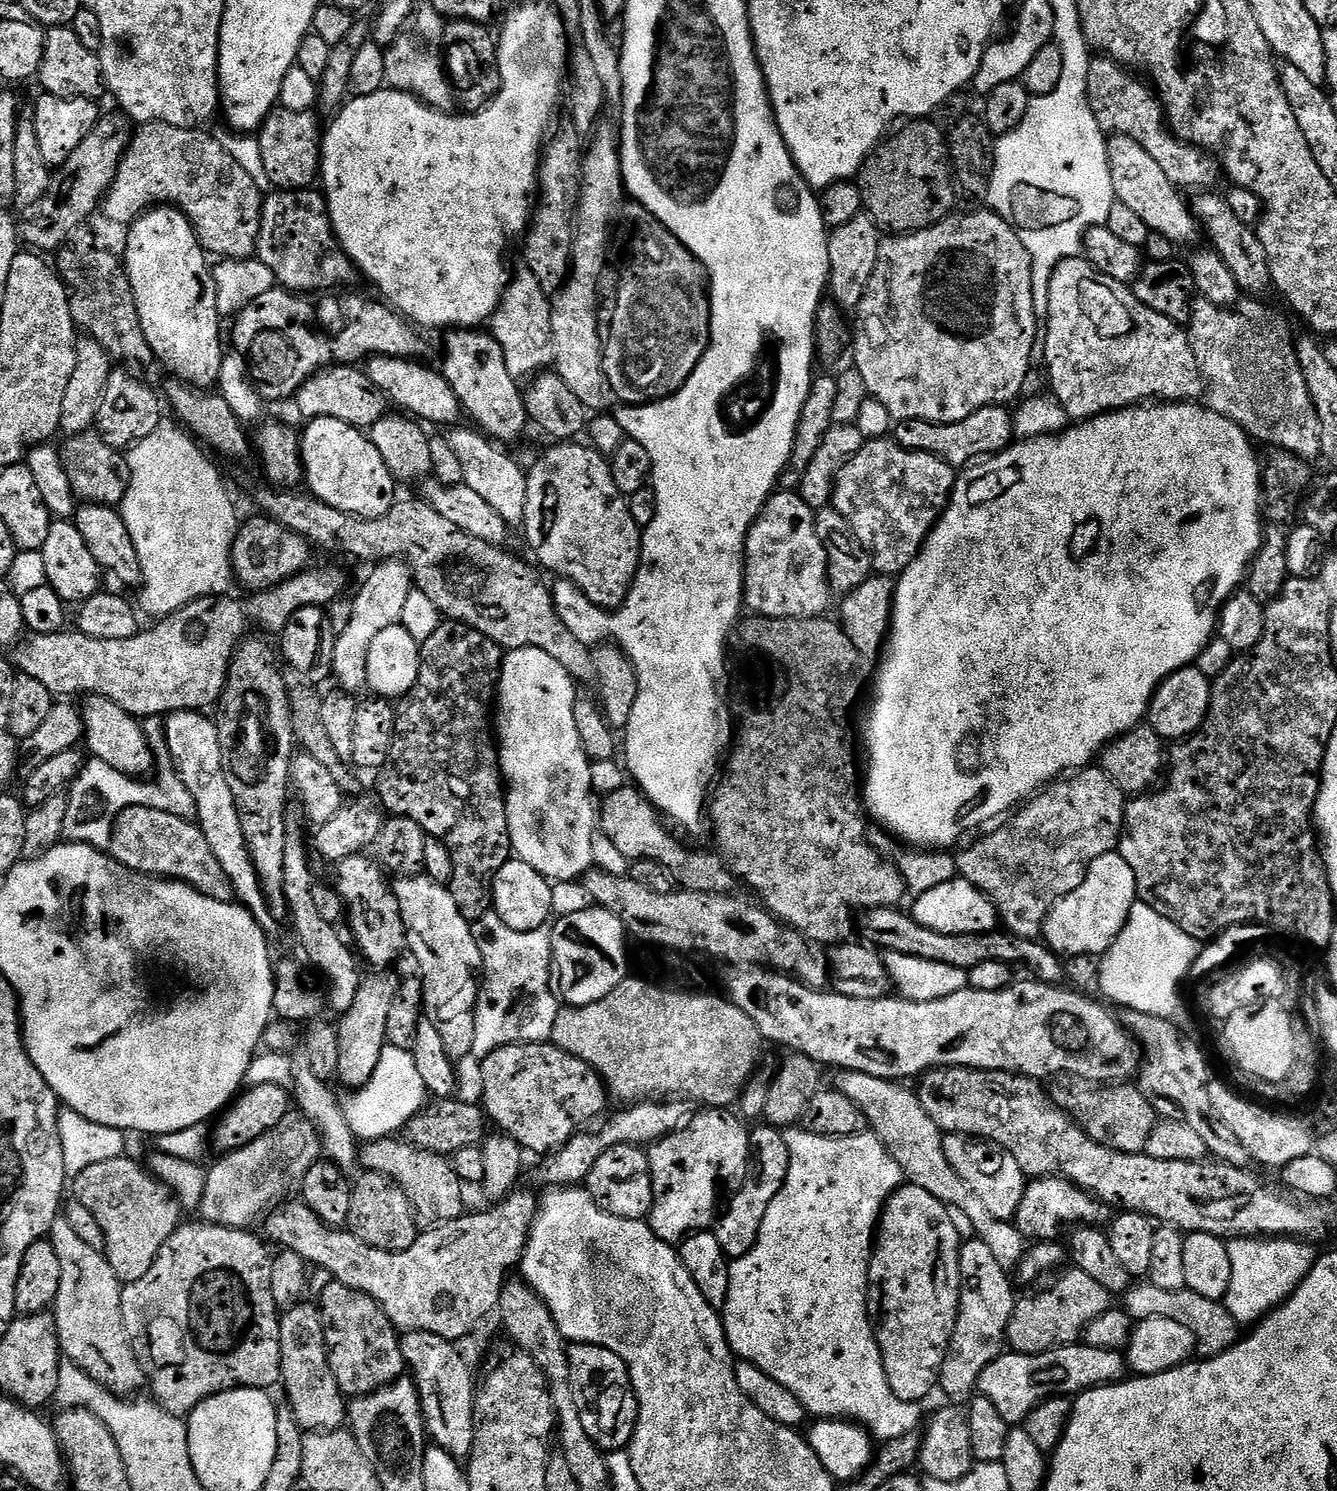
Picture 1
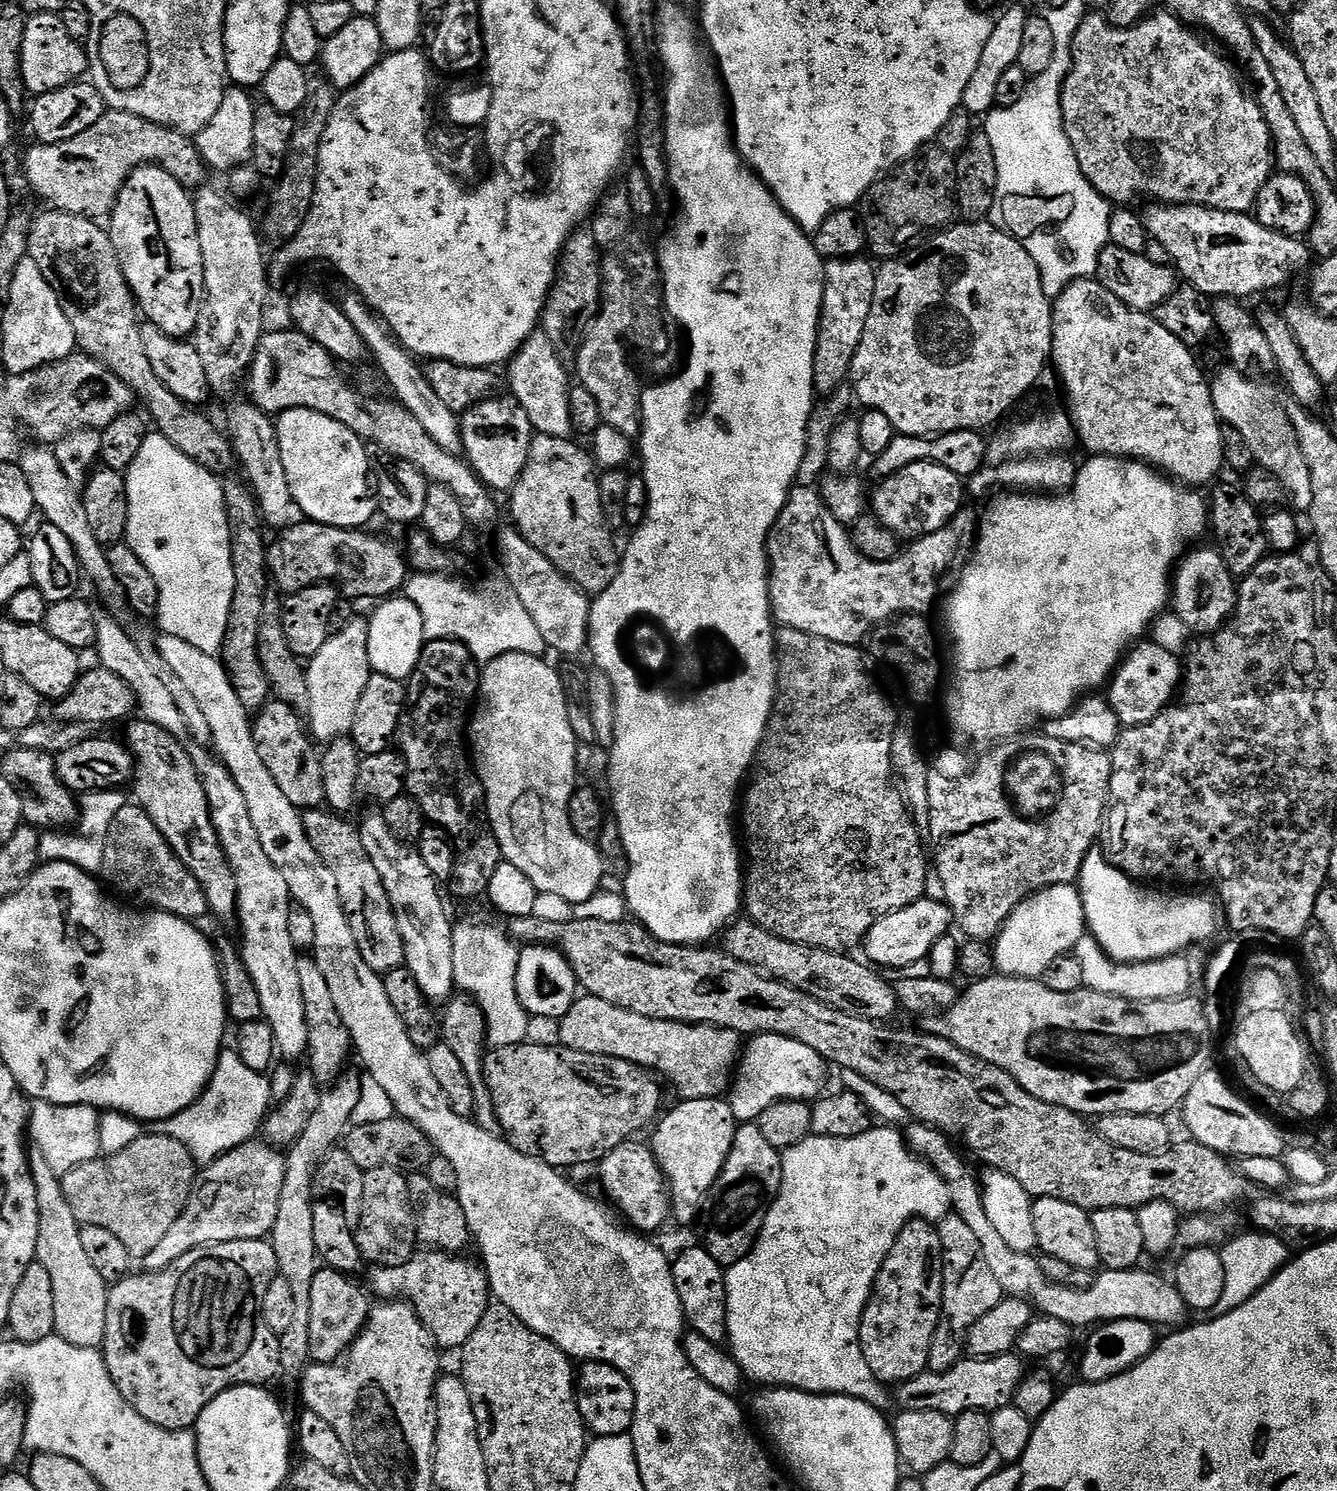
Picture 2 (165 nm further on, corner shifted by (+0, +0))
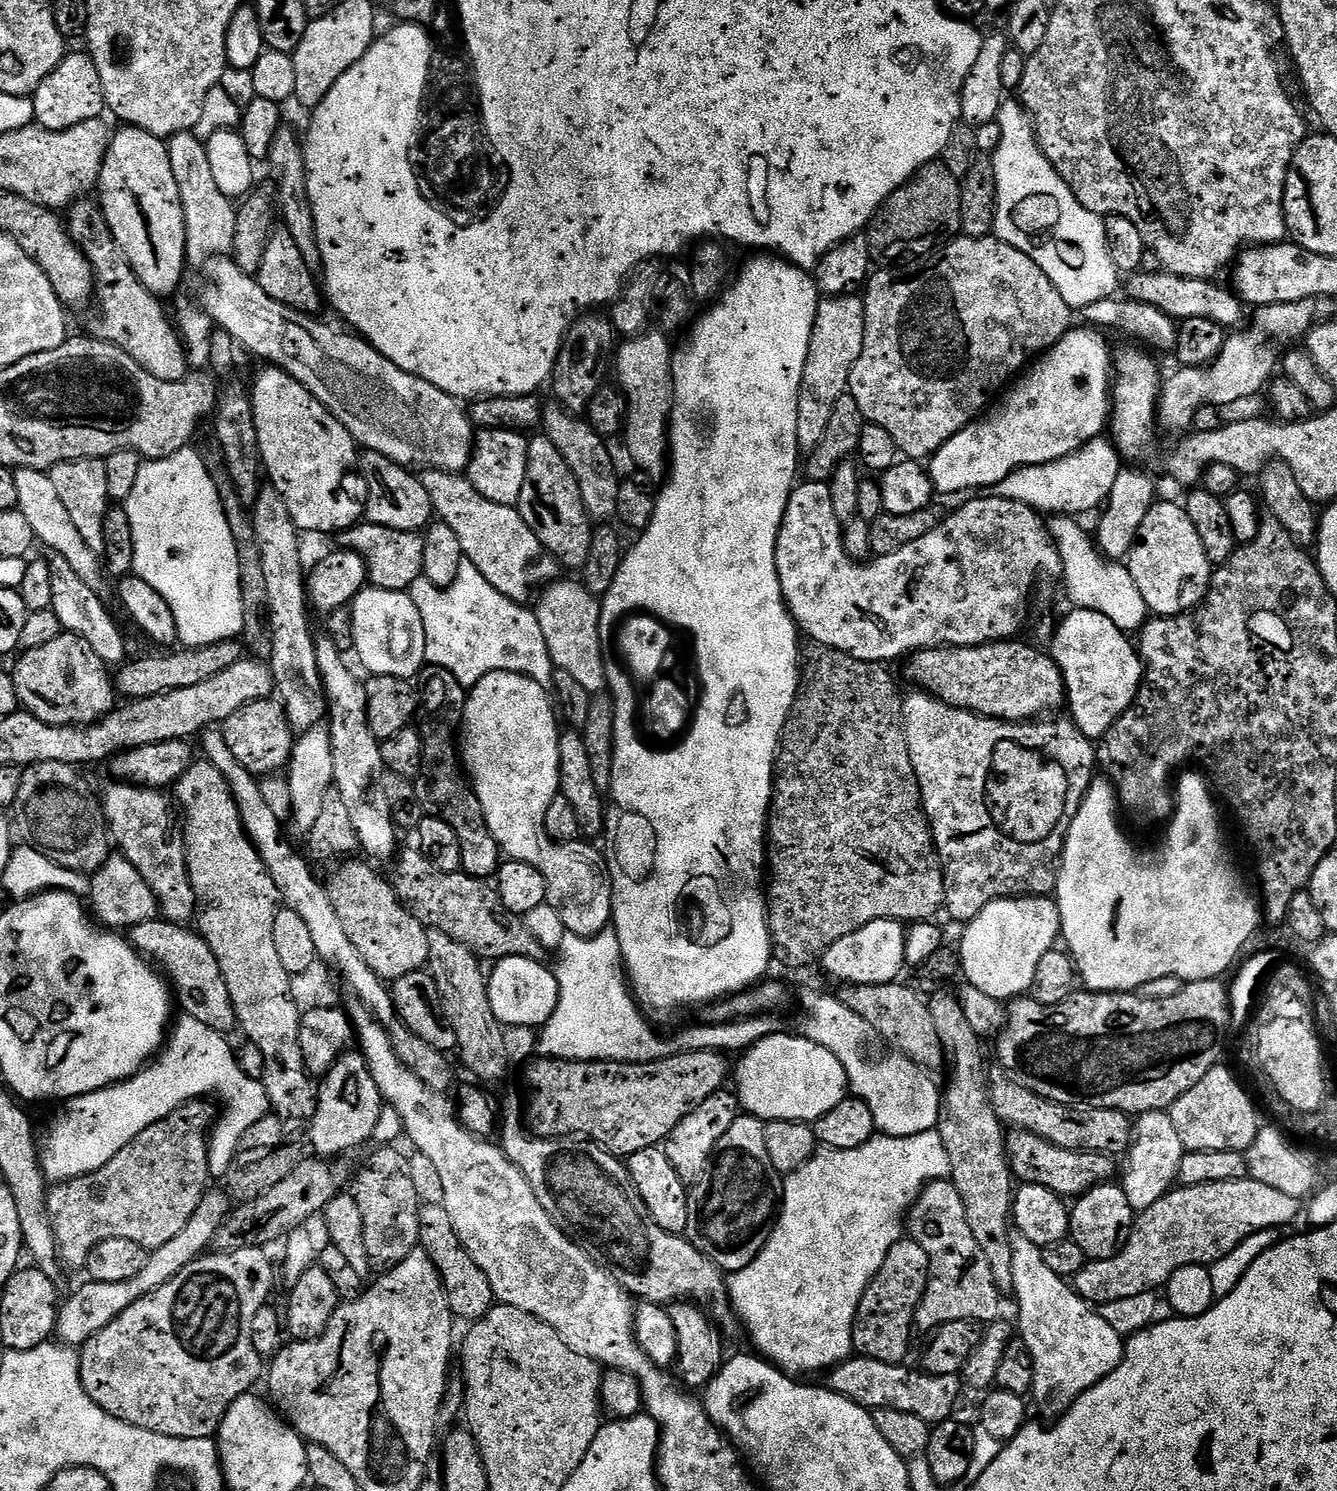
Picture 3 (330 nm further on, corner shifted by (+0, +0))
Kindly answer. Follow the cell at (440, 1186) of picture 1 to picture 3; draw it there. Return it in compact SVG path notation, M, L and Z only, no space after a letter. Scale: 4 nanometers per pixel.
M421 1204L418 1226L420 1227L419 1247L428 1251L428 1257L434 1262L434 1266L442 1278L453 1317L460 1319L461 1316L462 1319L468 1320L467 1322L481 1320L494 1303L490 1278L486 1278L482 1266L478 1266L478 1262L474 1262L474 1258L470 1258L466 1246L462 1246L462 1242L454 1230L454 1222L450 1218L450 1214L446 1214L444 1205Z

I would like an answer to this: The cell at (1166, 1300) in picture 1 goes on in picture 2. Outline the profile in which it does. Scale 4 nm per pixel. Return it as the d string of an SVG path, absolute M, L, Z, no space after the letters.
M912 1122L907 1125L906 1139L909 1148L946 1182L952 1199L952 1212L962 1218L962 1222L966 1222L966 1226L970 1226L970 1231L978 1237L978 1242L982 1242L982 1254L986 1254L986 1262L998 1286L1002 1286L1005 1297L1026 1300L1039 1315L1058 1318L1058 1322L1066 1322L1073 1330L1091 1329L1119 1320L1137 1320L1153 1326L1180 1326L1187 1321L1184 1319L1190 1316L1190 1310L1175 1283L1171 1279L1163 1280L1156 1272L1143 1272L1140 1266L1130 1270L1101 1271L1089 1288L1068 1288L1065 1284L1051 1283L1033 1253L1010 1250L1010 1246L994 1231L980 1197L981 1181L972 1178L959 1154L952 1149L953 1141L945 1133L931 1124Z

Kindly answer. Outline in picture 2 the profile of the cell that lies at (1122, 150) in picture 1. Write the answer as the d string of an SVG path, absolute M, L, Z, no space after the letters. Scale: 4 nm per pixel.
M1156 202L1148 207L1152 208L1143 209L1142 215L1149 237L1166 246L1183 283L1194 286L1210 298L1245 298L1244 296L1256 296L1259 292L1272 292L1275 288L1290 283L1299 272L1306 271L1308 263L1314 260L1311 247L1303 239L1266 230L1266 226L1258 223L1252 214L1223 212L1197 204Z

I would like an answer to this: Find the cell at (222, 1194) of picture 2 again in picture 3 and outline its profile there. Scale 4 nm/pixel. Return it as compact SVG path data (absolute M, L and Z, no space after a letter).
M209 1190L202 1198L202 1202L198 1204L198 1210L194 1210L194 1218L186 1222L186 1230L182 1230L182 1234L177 1234L175 1238L170 1238L166 1246L151 1249L146 1267L135 1278L130 1278L126 1282L84 1282L84 1285L69 1300L67 1297L61 1303L60 1315L56 1318L55 1335L65 1345L83 1346L90 1338L94 1338L97 1332L110 1326L110 1322L114 1322L114 1318L118 1318L122 1310L134 1306L134 1302L146 1298L146 1294L166 1286L166 1282L170 1282L182 1270L186 1270L190 1262L205 1255L213 1247L216 1231L227 1219L230 1211L229 1197L223 1191L221 1192Z

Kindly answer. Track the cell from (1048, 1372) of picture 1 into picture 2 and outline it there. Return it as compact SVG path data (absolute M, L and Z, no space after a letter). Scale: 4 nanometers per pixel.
M1019 1355L965 1358L945 1372L923 1372L910 1378L905 1384L895 1385L894 1400L903 1411L934 1410L950 1417L963 1412L994 1413L1009 1407L1015 1401L1018 1386L1025 1378L1025 1361Z

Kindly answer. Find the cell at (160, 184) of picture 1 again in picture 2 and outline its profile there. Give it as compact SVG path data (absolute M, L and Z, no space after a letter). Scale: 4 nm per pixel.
M111 110L105 111L102 118L98 118L98 122L94 122L94 126L90 126L90 130L82 130L82 134L76 135L74 138L66 138L66 142L58 142L57 144L42 144L39 142L33 143L33 148L29 150L24 156L24 176L28 179L28 184L41 196L44 200L49 200L51 207L58 212L69 212L70 214L78 214L79 216L86 216L89 218L107 217L112 211L112 207L116 205L118 194L122 190L122 186L126 182L126 178L130 178L130 174L135 168L141 168L147 164L156 164L162 170L166 170L170 174L174 174L174 178L178 178L178 182L189 190L196 190L205 183L204 172L206 173L206 165L199 150L196 148L196 141L193 137L183 136L181 132L176 132L172 128L167 128L161 124L150 122L146 118L138 118L129 112L113 112Z

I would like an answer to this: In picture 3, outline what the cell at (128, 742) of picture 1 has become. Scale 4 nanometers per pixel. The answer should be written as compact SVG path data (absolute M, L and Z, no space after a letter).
M200 758L189 766L174 785L174 800L182 813L188 877L196 899L194 924L210 950L214 950L218 966L222 966L239 1031L244 1031L260 1051L271 1111L286 1120L311 1121L318 1084L306 1070L298 1042L302 1010L291 997L292 977L274 947L274 918L281 903L280 891L260 851L245 833L226 778L210 761Z

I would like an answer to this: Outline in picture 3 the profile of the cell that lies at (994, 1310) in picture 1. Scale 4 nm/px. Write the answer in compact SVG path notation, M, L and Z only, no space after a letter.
M951 1179L936 1180L921 1190L919 1198L907 1213L906 1232L910 1239L922 1246L922 1250L926 1250L928 1259L928 1285L916 1311L914 1328L917 1333L931 1334L946 1322L959 1320L991 1322L1001 1315L1002 1293L994 1282L994 1274L990 1274L990 1262L986 1262L986 1254L982 1254L974 1233L970 1231L970 1222L966 1222L966 1206L962 1206L962 1198L958 1198L958 1190Z

